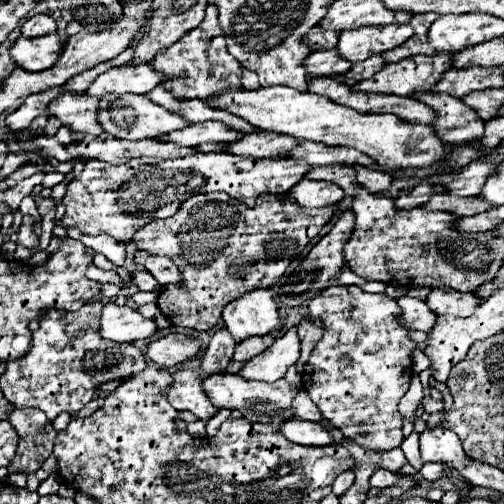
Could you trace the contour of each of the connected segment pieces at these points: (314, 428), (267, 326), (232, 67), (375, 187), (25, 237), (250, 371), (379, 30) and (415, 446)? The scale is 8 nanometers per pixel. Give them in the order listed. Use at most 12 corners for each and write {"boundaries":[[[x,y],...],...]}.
{"boundaries":[[[291,419],[281,425],[289,441],[307,447],[335,443],[321,423]],[[271,289],[251,291],[223,309],[235,343],[279,323]],[[215,5],[151,61],[179,99],[241,85]],[[355,165],[357,181],[373,195],[389,191],[389,173]],[[25,215],[19,227],[17,245],[27,249],[37,247],[37,235],[33,233],[36,223]],[[289,329],[263,355],[247,361],[247,381],[279,381],[297,363],[301,343]],[[411,25],[343,31],[339,55],[359,63],[403,45]],[[415,431],[401,443],[407,463],[419,471],[419,435]]]}

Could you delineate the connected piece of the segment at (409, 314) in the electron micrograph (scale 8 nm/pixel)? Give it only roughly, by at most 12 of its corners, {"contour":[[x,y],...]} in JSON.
{"contour":[[397,299],[405,327],[431,331],[437,315],[427,301]]}

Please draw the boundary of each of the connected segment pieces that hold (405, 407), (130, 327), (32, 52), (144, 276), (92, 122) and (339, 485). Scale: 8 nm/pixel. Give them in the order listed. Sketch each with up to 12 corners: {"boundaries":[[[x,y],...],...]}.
{"boundaries":[[[419,375],[411,379],[409,391],[399,403],[403,419],[415,421],[423,385]],[[109,301],[101,337],[117,343],[149,339],[155,319]],[[57,33],[19,37],[13,61],[25,71],[53,67],[63,51]],[[149,271],[133,273],[133,283],[141,291],[157,291],[159,283]],[[65,93],[49,111],[73,131],[101,135],[99,99]],[[353,471],[341,473],[333,483],[333,493],[341,497],[355,481]]]}

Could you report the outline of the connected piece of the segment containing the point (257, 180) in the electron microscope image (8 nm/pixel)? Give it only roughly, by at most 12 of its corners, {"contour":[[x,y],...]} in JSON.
{"contour":[[231,153],[89,159],[63,221],[129,243],[191,195],[253,207],[309,163]]}

